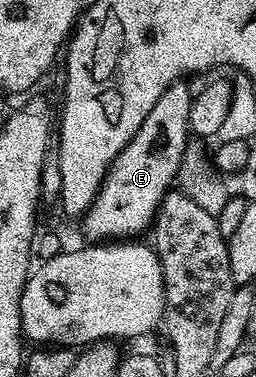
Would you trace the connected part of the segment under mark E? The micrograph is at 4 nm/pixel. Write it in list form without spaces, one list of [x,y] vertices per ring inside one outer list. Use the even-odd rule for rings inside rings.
[[[181,80],[168,87],[161,99],[153,103],[153,111],[145,115],[145,123],[141,123],[133,139],[109,167],[103,186],[95,196],[95,202],[81,218],[83,233],[88,242],[107,243],[112,239],[135,239],[152,228],[161,199],[172,192],[173,182],[179,176],[181,159],[192,136],[189,107],[193,89],[187,84],[186,80]]]

